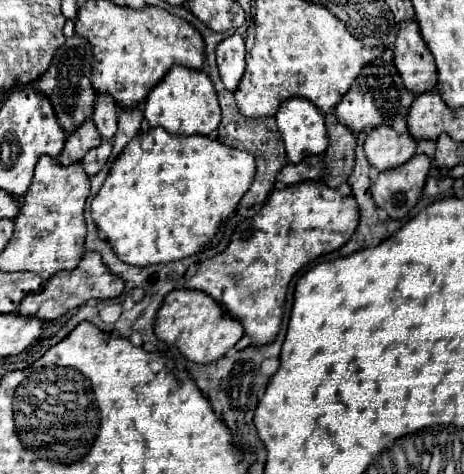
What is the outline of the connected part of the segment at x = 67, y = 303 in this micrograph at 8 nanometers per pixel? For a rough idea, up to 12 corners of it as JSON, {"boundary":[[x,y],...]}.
{"boundary":[[98,252],[28,294],[22,316],[56,320],[90,298],[118,298],[124,280]]}

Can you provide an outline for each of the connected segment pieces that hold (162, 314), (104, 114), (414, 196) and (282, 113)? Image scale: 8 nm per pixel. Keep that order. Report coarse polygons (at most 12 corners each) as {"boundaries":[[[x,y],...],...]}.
{"boundaries":[[[176,288],[154,332],[210,364],[244,336],[204,292]],[[96,96],[94,124],[102,140],[116,134],[118,106],[110,96]],[[430,158],[380,172],[376,206],[408,216],[422,194]],[[300,96],[276,114],[288,160],[322,154],[322,112]]]}

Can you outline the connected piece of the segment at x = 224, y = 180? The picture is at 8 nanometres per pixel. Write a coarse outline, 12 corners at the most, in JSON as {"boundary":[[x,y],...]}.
{"boundary":[[162,127],[136,136],[92,200],[132,266],[198,254],[254,156]]}

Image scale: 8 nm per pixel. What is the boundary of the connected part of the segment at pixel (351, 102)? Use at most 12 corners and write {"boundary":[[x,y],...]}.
{"boundary":[[392,62],[362,68],[336,116],[352,132],[406,128],[414,94]]}

